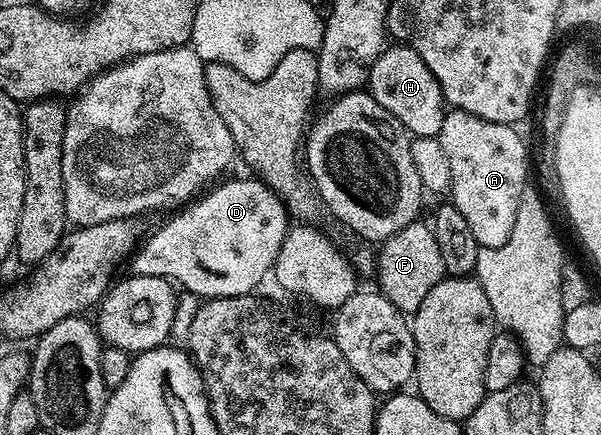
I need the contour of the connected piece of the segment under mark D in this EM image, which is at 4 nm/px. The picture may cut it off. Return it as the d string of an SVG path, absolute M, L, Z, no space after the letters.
M256 178L248 179L218 183L200 198L186 203L178 211L182 211L178 216L159 225L150 236L148 233L138 243L133 249L133 255L128 257L128 271L135 276L163 278L202 298L248 296L256 293L260 289L257 287L260 286L261 279L270 275L273 263L277 261L279 246L283 246L283 238L291 227L291 217L285 210L285 203L267 185Z

